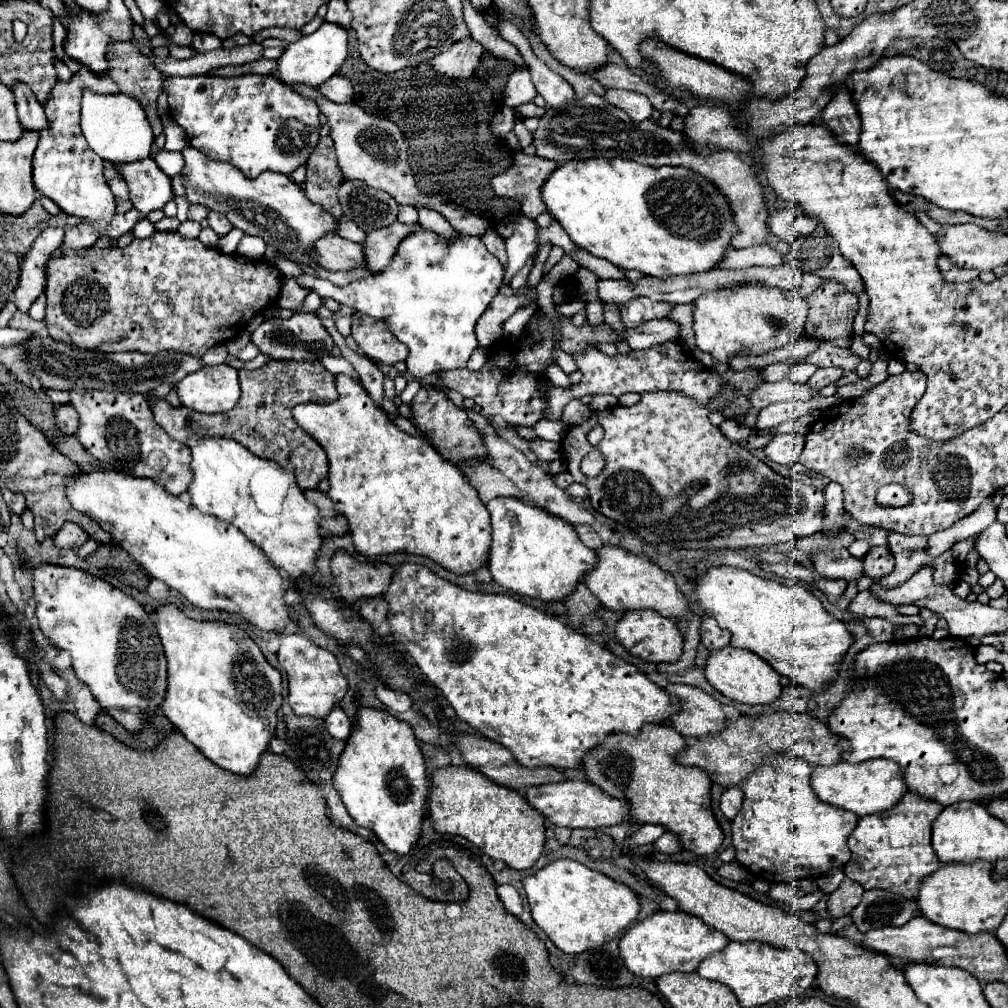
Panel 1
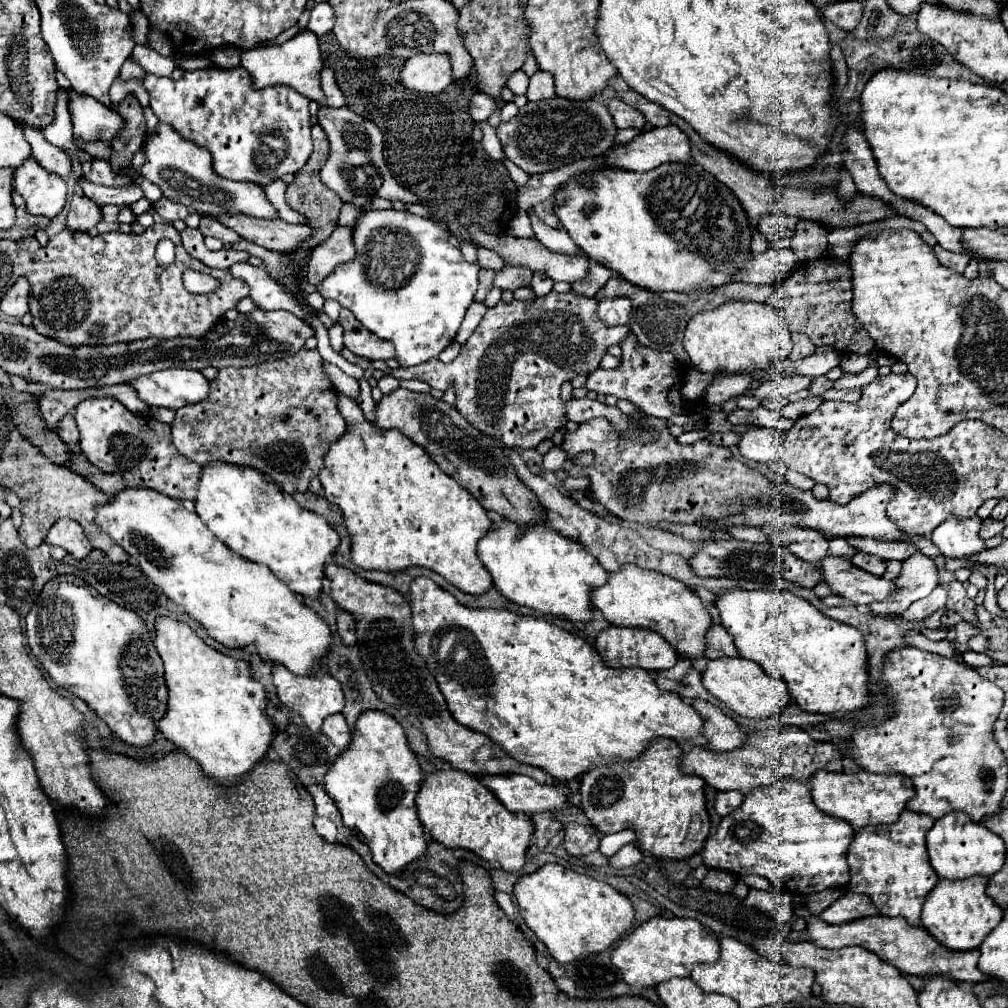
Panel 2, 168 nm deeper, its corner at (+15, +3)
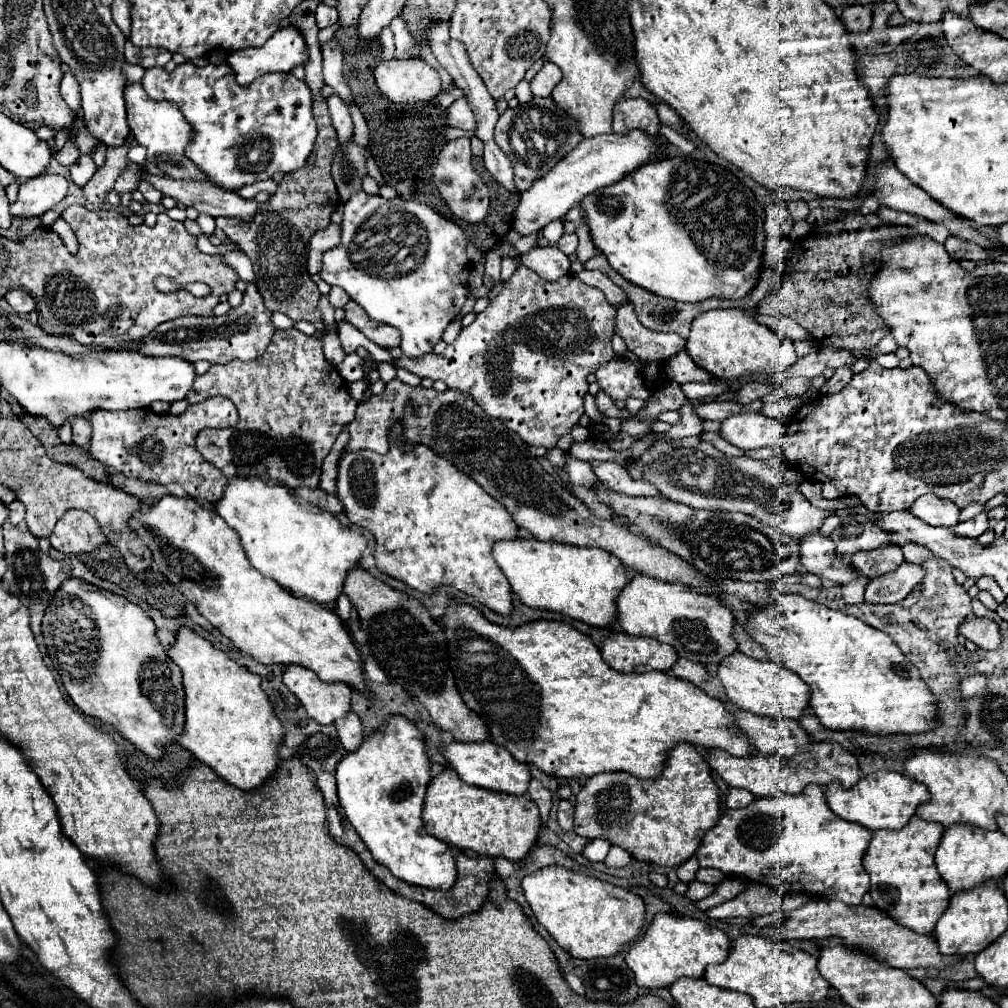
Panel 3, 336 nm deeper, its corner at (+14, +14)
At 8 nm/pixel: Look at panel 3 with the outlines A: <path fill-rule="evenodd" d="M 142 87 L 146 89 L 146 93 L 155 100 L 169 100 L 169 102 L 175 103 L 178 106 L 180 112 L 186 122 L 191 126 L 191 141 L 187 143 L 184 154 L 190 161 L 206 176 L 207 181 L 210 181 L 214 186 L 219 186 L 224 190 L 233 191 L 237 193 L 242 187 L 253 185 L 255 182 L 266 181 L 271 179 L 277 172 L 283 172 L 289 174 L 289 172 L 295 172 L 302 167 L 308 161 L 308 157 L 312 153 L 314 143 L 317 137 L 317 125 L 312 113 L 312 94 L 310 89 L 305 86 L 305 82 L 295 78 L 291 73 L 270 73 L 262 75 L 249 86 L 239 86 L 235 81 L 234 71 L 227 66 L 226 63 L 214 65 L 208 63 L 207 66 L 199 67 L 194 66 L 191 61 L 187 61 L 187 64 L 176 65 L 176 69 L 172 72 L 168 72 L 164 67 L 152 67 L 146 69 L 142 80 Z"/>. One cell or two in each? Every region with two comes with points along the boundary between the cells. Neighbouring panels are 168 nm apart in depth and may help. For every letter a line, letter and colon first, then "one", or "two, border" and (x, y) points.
A: one

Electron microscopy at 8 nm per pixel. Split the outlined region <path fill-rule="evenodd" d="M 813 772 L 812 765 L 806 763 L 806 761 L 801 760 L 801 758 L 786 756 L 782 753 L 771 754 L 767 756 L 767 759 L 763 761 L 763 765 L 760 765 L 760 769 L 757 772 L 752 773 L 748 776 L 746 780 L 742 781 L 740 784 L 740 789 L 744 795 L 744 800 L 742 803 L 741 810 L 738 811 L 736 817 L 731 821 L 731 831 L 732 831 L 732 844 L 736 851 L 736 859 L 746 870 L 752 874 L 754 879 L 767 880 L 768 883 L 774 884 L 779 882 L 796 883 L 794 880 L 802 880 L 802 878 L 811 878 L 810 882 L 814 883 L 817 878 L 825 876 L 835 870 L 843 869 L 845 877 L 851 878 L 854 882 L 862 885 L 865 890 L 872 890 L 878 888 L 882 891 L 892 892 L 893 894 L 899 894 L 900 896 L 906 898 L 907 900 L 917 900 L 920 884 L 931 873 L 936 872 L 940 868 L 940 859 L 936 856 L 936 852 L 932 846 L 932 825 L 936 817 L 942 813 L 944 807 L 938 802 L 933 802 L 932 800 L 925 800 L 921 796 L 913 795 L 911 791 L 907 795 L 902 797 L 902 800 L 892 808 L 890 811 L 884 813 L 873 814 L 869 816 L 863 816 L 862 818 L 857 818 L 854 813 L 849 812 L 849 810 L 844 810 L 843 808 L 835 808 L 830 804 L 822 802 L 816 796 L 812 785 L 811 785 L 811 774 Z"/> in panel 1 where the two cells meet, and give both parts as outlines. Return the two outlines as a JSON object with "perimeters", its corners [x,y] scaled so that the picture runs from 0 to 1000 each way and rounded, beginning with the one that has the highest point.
{"perimeters":[[[[776,747],[765,748],[751,766],[734,778],[738,794],[735,804],[725,814],[726,837],[730,844],[729,853],[736,857],[748,872],[761,873],[762,876],[768,877],[790,876],[788,873],[805,871],[804,875],[808,876],[818,867],[836,862],[843,854],[841,833],[852,813],[842,804],[828,802],[813,794],[805,779],[806,766],[806,759],[795,752]]],[[[904,785],[883,805],[852,812],[841,833],[844,851],[838,857],[838,870],[855,878],[858,883],[871,881],[910,893],[913,877],[933,861],[933,852],[925,839],[925,818],[937,801],[918,794]]]]}

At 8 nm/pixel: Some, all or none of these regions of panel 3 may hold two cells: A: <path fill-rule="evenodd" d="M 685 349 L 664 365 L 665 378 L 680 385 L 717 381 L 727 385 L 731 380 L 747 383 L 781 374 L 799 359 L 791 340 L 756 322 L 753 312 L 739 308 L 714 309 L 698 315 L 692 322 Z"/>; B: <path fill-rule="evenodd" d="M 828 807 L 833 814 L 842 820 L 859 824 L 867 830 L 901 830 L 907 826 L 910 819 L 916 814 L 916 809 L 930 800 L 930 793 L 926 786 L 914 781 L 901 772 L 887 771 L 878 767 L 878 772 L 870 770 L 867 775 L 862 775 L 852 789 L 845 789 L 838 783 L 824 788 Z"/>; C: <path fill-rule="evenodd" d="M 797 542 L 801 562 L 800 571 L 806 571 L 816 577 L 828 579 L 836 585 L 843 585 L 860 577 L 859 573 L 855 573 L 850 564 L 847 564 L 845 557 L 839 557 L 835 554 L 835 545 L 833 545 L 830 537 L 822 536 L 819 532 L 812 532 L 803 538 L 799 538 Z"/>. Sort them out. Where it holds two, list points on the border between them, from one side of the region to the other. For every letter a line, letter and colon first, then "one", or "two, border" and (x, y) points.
A: two, border (686, 350), (689, 357), (697, 365), (717, 380)
B: one
C: one

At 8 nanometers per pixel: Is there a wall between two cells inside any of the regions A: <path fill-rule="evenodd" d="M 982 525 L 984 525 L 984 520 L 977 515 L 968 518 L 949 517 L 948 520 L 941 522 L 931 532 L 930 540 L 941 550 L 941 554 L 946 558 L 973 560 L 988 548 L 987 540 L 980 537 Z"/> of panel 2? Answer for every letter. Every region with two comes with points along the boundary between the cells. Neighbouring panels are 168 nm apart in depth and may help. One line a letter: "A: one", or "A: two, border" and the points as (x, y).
A: one

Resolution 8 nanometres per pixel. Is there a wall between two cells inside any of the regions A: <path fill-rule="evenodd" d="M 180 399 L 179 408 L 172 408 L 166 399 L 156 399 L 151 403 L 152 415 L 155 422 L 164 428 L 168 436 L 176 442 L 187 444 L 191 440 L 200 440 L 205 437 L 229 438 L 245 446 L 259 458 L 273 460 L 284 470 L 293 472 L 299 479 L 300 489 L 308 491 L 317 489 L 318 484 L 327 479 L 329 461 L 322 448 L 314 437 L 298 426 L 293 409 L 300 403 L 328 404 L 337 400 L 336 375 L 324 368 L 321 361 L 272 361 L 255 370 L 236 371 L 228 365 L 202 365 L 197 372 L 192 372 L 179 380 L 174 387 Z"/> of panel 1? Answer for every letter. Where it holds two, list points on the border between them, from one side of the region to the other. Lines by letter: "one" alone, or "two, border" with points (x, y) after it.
A: two, border (238, 371), (237, 377), (240, 394), (235, 405), (230, 410), (204, 413), (181, 405)

